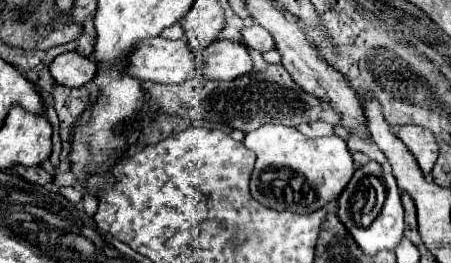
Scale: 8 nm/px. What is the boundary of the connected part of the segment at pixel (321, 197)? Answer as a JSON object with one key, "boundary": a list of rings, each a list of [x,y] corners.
{"boundary":[[[270,124],[270,126],[260,126],[258,130],[246,134],[244,146],[258,156],[252,178],[250,178],[250,192],[260,204],[264,204],[270,210],[278,210],[278,212],[288,210],[294,214],[316,212],[316,210],[324,208],[328,202],[336,200],[354,174],[354,162],[346,148],[346,142],[334,134],[324,136],[324,138],[306,138],[296,128]]]}

